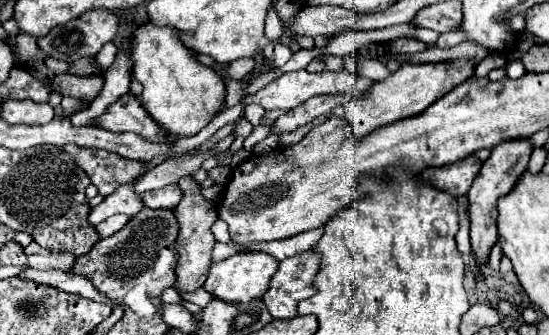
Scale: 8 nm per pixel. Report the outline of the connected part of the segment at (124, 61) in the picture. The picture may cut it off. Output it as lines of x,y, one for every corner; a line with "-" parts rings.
128,39
124,51
118,51
114,65
104,73
106,83
104,83
102,93
90,103
90,107
86,111
78,111
70,117
72,125
74,127
92,125
94,117
102,115
108,105
112,105
118,97
128,93
130,91
130,73
132,73
132,59
130,59
130,39

